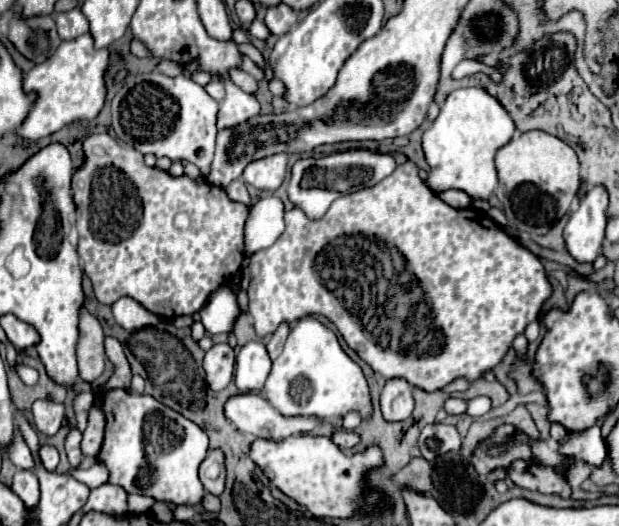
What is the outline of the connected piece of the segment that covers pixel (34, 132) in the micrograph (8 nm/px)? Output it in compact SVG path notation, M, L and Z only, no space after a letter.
M90 33L82 37L62 41L52 57L44 63L36 65L32 71L24 75L24 91L36 91L38 99L16 133L26 139L42 139L48 137L72 121L92 121L104 107L106 101L106 71L110 67L110 51L94 49L94 39Z

